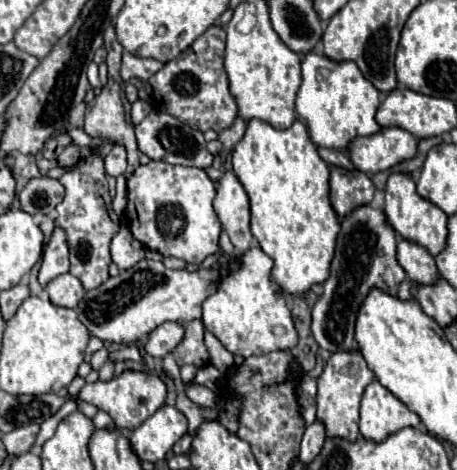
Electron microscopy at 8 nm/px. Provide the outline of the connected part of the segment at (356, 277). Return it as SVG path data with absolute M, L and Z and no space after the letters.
M370 204L354 208L342 220L342 230L336 242L332 274L324 282L324 294L312 310L312 334L320 348L328 352L354 350L356 314L372 288L380 288L390 296L398 296L398 286L406 280L406 272L396 260L396 232L388 224L384 210Z

